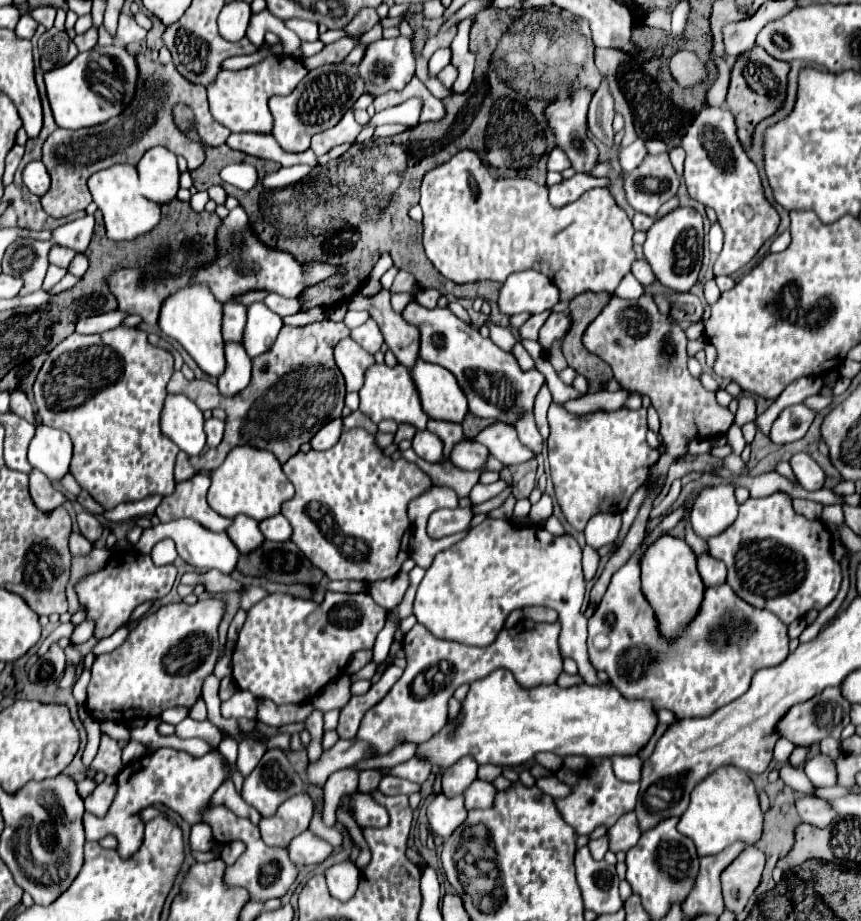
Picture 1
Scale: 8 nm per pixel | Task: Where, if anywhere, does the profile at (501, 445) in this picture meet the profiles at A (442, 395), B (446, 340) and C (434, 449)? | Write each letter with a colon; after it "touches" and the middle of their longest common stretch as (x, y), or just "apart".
A: apart
B: touches (504, 423)
C: apart

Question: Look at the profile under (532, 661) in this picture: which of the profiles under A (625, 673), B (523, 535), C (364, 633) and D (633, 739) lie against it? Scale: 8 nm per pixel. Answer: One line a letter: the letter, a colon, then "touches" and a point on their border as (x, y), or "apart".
A: apart
B: touches (457, 641)
C: apart
D: touches (514, 678)

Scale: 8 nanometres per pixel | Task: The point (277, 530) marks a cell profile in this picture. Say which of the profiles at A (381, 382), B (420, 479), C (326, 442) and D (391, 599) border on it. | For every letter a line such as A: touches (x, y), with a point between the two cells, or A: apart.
A: apart
B: touches (289, 523)
C: apart
D: apart

